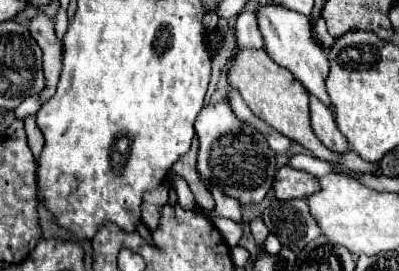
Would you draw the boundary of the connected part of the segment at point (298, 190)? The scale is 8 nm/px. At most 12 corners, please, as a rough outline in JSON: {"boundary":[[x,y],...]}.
{"boundary":[[281,167],[273,191],[279,201],[305,199],[319,183],[305,171]]}

